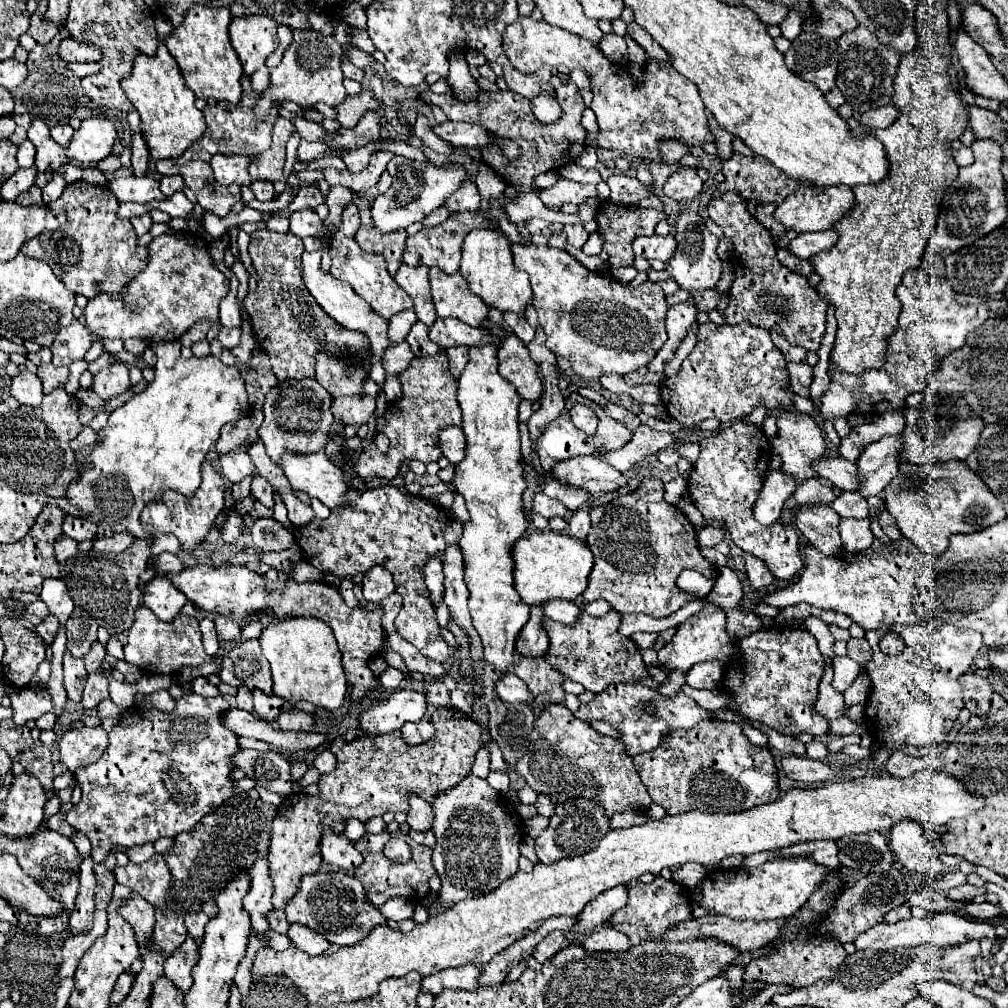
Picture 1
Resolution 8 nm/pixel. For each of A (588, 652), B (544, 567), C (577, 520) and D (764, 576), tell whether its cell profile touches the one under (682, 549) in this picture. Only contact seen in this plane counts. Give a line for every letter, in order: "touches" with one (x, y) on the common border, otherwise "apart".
A: touches (617, 611)
B: touches (591, 568)
C: touches (590, 522)
D: apart

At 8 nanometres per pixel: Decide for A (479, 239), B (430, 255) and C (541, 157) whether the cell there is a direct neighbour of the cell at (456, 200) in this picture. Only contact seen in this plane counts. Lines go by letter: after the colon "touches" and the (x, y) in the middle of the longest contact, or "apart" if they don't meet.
A: apart
B: touches (464, 211)
C: apart

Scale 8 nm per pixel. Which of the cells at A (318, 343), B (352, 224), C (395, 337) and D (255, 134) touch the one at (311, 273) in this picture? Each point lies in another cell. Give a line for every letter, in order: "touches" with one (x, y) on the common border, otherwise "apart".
A: touches (328, 313)
B: touches (358, 295)
C: touches (387, 330)
D: apart

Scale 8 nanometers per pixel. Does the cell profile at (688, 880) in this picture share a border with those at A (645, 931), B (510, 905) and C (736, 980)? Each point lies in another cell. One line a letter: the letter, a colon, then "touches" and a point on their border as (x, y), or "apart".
A: touches (681, 885)
B: touches (692, 862)
C: apart

